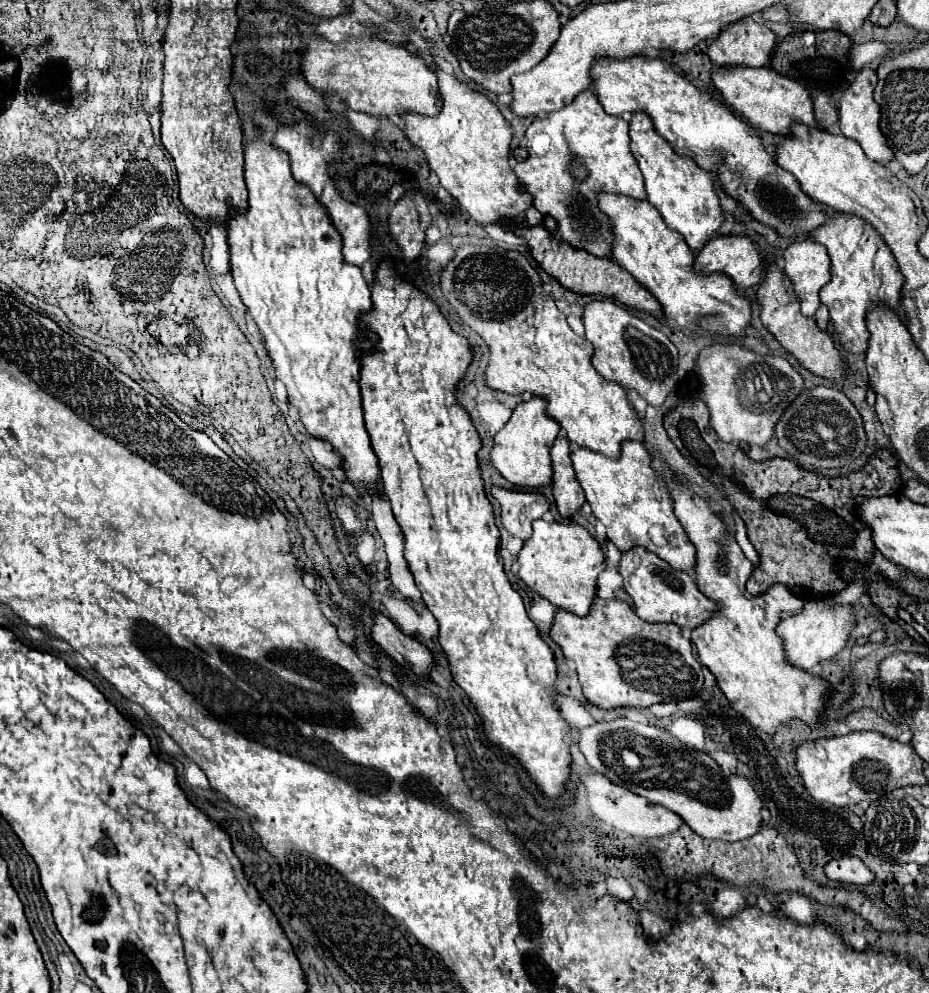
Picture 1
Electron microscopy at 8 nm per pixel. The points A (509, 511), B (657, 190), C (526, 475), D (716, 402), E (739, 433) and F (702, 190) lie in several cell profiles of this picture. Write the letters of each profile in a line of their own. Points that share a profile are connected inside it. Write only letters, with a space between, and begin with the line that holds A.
A
B F
C
D E

